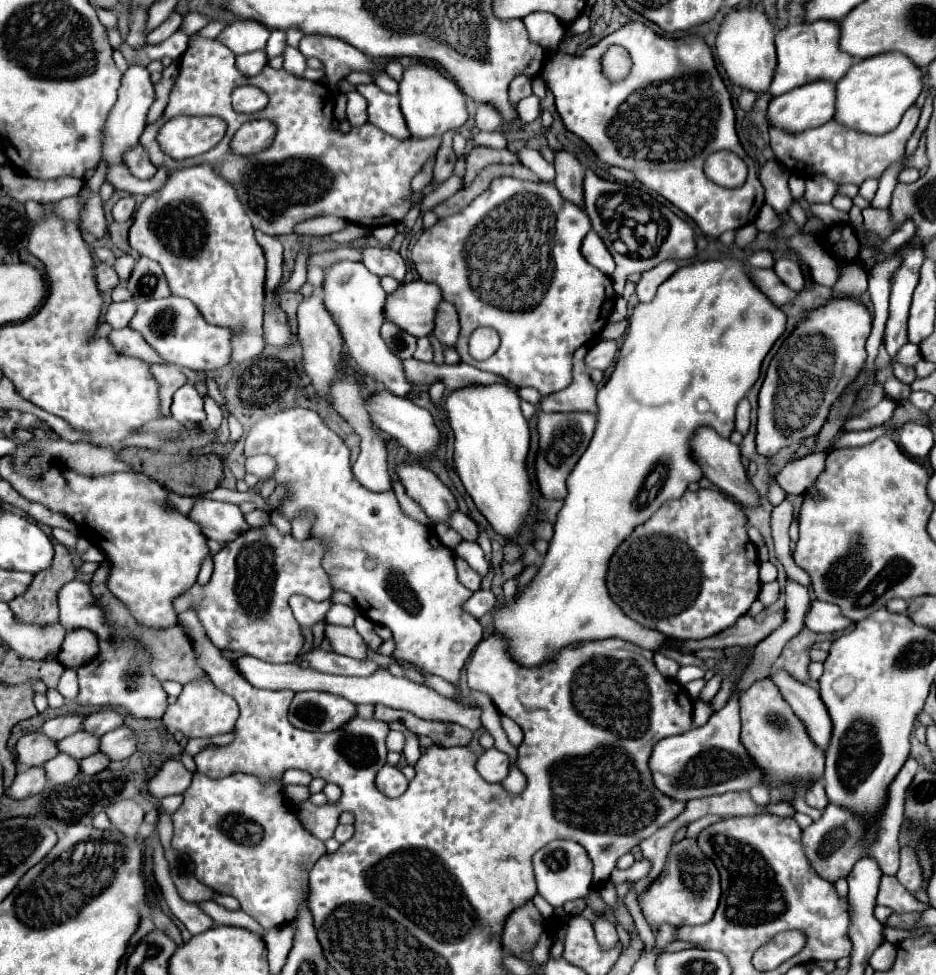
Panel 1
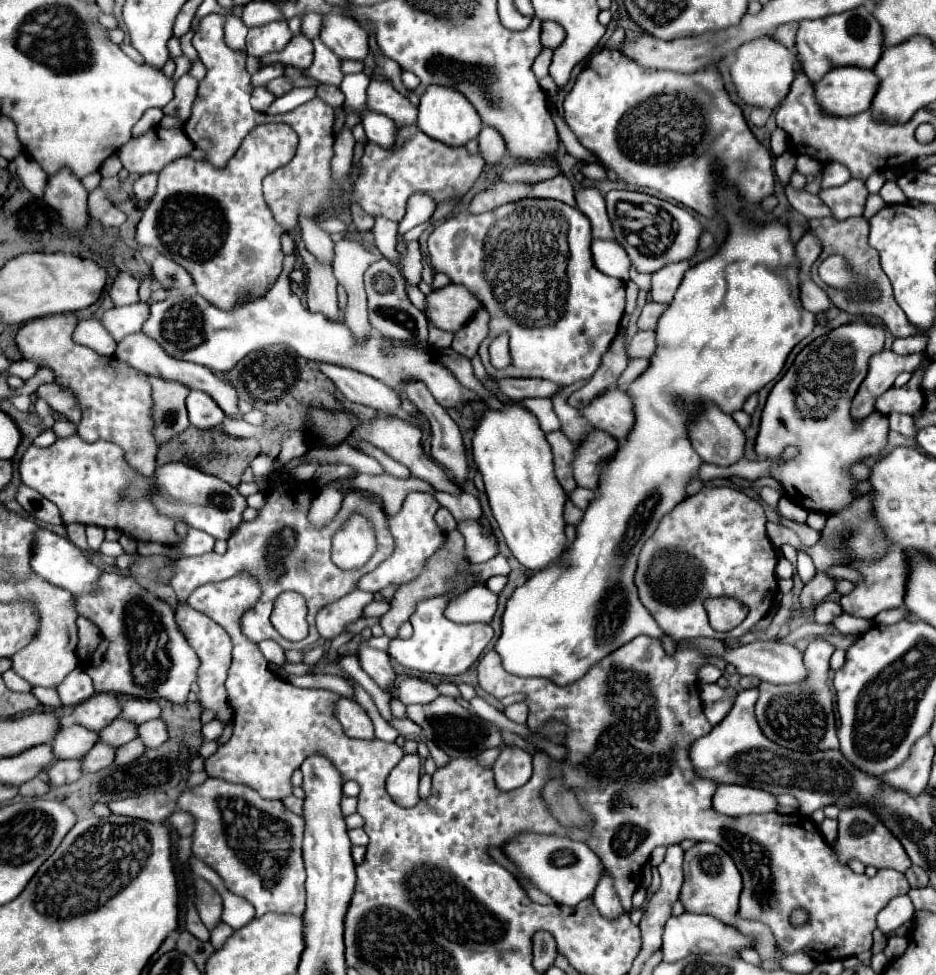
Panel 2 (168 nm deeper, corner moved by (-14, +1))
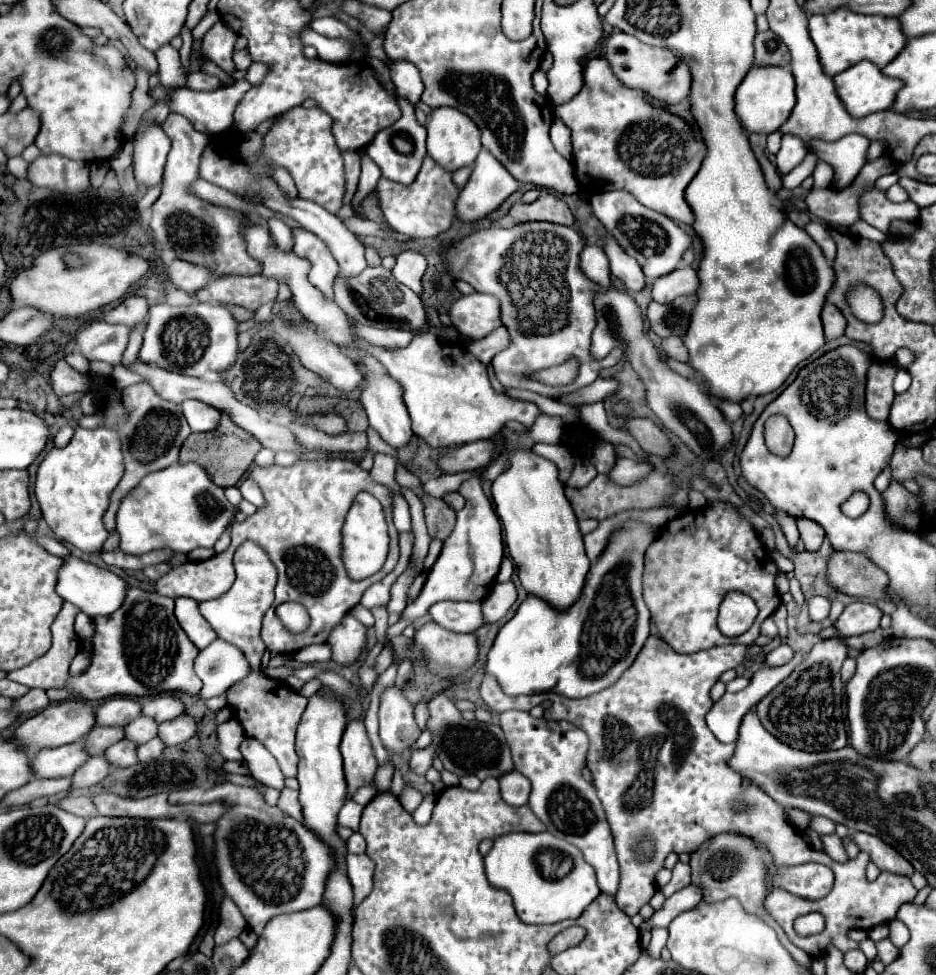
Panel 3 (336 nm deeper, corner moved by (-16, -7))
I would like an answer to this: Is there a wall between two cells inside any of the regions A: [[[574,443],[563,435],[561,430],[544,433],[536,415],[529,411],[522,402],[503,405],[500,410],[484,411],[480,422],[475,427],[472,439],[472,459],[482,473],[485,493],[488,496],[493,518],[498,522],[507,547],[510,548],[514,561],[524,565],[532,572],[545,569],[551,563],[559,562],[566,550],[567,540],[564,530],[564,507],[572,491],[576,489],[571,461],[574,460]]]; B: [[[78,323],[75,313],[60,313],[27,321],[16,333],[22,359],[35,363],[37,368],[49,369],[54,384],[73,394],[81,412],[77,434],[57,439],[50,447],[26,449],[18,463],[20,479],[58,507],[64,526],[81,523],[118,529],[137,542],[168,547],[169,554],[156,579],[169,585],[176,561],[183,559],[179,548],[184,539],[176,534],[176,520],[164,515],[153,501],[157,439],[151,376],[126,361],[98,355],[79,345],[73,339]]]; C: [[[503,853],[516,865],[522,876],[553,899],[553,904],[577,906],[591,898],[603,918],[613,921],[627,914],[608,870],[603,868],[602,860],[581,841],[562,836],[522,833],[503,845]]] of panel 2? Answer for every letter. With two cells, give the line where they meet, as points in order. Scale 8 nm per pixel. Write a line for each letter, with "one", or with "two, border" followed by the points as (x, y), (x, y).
A: two, border (547, 434), (546, 439), (552, 451), (555, 479), (567, 497)
B: two, border (77, 433), (88, 442), (114, 442), (122, 449), (127, 462), (135, 470), (152, 476)
C: two, border (604, 869), (597, 883), (591, 897)

